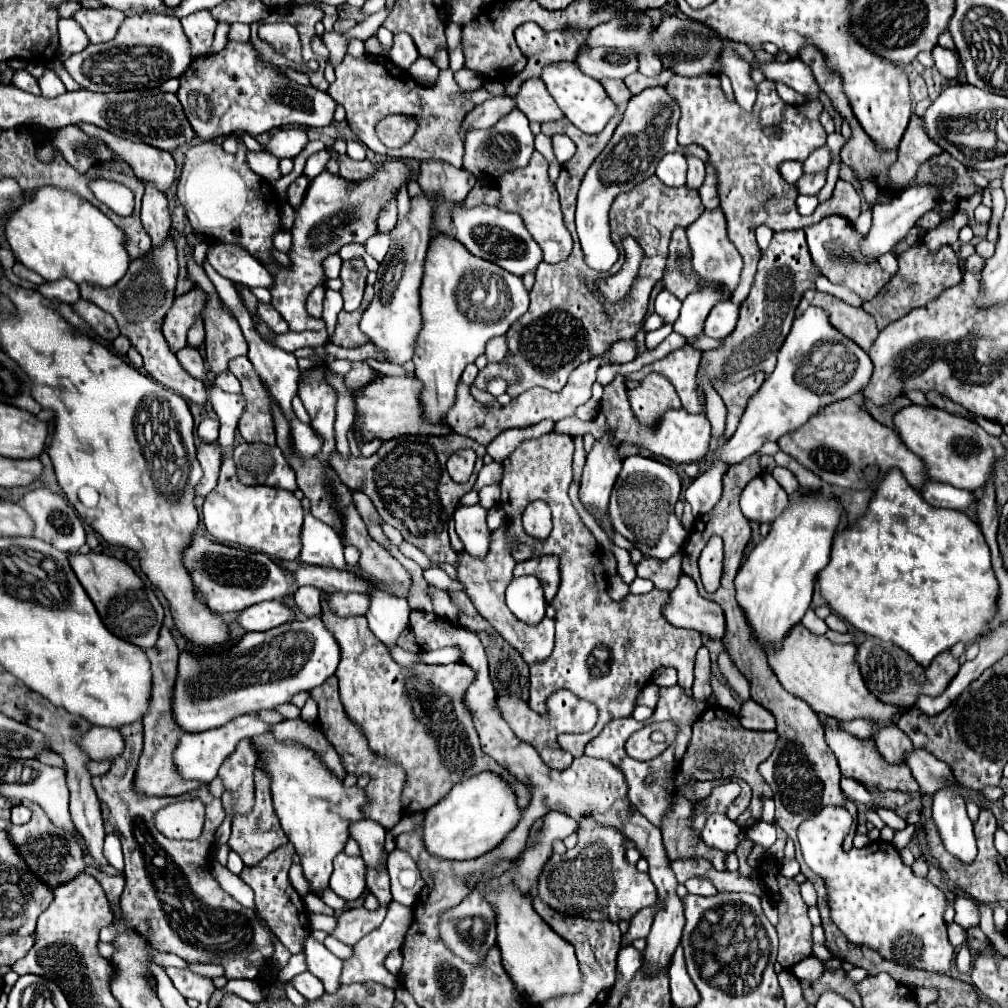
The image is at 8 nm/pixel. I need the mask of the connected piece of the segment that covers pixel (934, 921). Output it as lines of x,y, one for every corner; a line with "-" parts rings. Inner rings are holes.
826,806
798,826
804,862
826,884
832,922
852,944
868,946
884,960
904,968
950,974
956,952
946,932
944,892
926,878
916,876
912,868
902,862
896,846
886,840
844,852
842,842
852,822
846,808

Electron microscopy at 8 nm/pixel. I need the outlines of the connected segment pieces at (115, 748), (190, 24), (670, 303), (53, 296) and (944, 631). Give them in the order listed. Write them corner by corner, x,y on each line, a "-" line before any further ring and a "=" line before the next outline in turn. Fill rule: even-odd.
92,726
86,734
82,734
78,740
78,746
82,752
94,760
94,762
104,762
104,760
116,760
122,750
124,750
124,738
120,736
118,730
114,728
102,728
102,726
=
198,10
190,16
184,16
182,26
192,44
192,58
208,54
216,30
216,20
212,18
210,10
=
662,290
656,296
656,314
664,320
664,324
674,324
678,314
680,314
680,300
676,296
672,296
670,292
=
62,278
56,282
44,282
36,288
36,292
40,292
48,300
58,300
58,302
66,302
66,304
74,304
80,300
78,284
68,278
=
890,470
884,476
868,512
854,526
836,534
832,558
818,574
818,582
822,598
838,616
868,636
896,644
924,668
956,642
978,640
990,628
1000,590
980,526
964,512
926,504
922,494
898,470

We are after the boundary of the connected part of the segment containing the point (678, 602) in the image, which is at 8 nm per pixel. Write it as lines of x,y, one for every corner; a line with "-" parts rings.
680,576
678,586
670,594
670,602
664,608
664,616
670,624
706,634
710,640
722,640
726,632
724,612
712,600
698,594
690,576

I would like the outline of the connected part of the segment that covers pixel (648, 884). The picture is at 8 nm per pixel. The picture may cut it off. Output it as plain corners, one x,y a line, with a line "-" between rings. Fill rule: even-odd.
580,820
578,846
546,862
538,878
538,898
568,916
610,920
616,924
622,920
630,922
636,912
656,904
656,888
648,874
628,864
624,842
626,838
618,830
602,828
594,820

